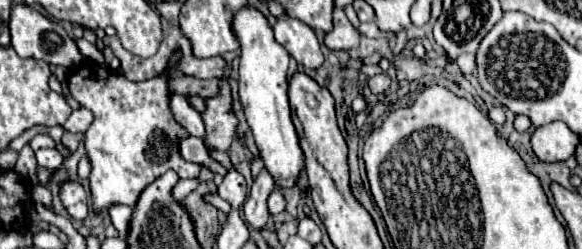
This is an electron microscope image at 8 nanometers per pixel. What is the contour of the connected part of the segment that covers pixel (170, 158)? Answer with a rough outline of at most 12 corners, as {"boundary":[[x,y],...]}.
{"boundary":[[95,62],[67,76],[93,112],[85,132],[93,210],[133,206],[173,168],[189,132],[171,72],[129,82]]}

